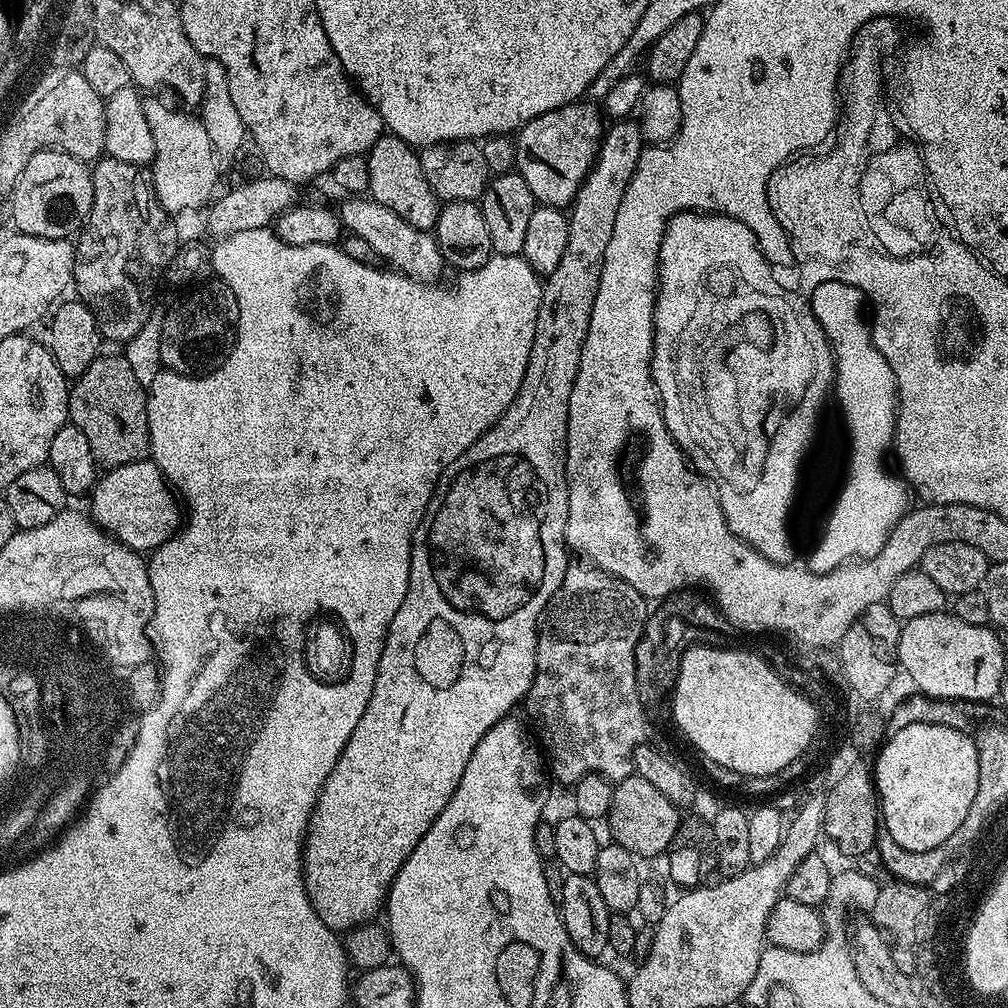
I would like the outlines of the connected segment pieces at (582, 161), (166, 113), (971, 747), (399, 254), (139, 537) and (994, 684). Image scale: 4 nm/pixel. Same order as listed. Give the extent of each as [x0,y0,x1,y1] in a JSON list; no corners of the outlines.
[[515,102,605,209],[144,94,218,214],[874,723,978,852],[338,198,446,281],[90,458,182,554],[898,611,1006,702]]

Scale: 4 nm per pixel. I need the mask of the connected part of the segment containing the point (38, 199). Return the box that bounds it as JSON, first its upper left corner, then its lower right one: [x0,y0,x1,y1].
[10,148,94,240]

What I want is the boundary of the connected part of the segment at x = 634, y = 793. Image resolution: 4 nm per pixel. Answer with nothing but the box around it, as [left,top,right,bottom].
[606,774,681,858]

